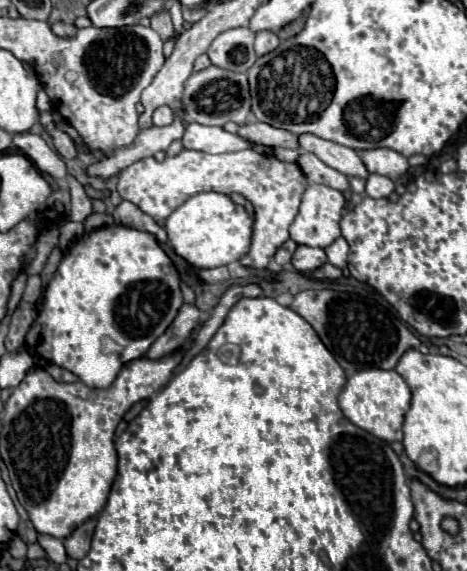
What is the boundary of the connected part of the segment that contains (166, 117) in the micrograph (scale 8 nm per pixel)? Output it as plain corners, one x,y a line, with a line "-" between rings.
161,106
153,114
153,124
155,126
169,126
173,122
173,110
169,106

